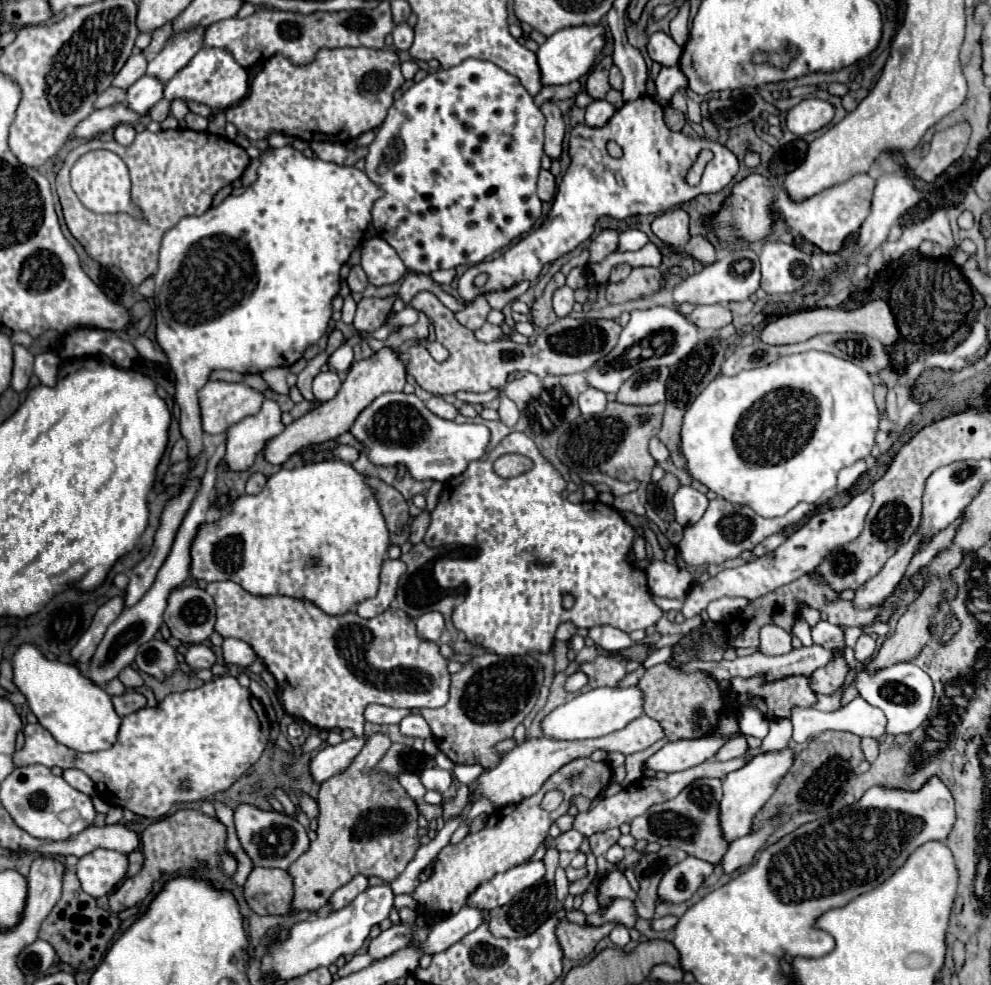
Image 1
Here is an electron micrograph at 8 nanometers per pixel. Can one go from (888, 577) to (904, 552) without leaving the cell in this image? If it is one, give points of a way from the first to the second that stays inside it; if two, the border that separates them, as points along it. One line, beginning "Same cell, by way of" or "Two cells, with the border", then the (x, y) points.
Same cell, by way of (901, 565)

